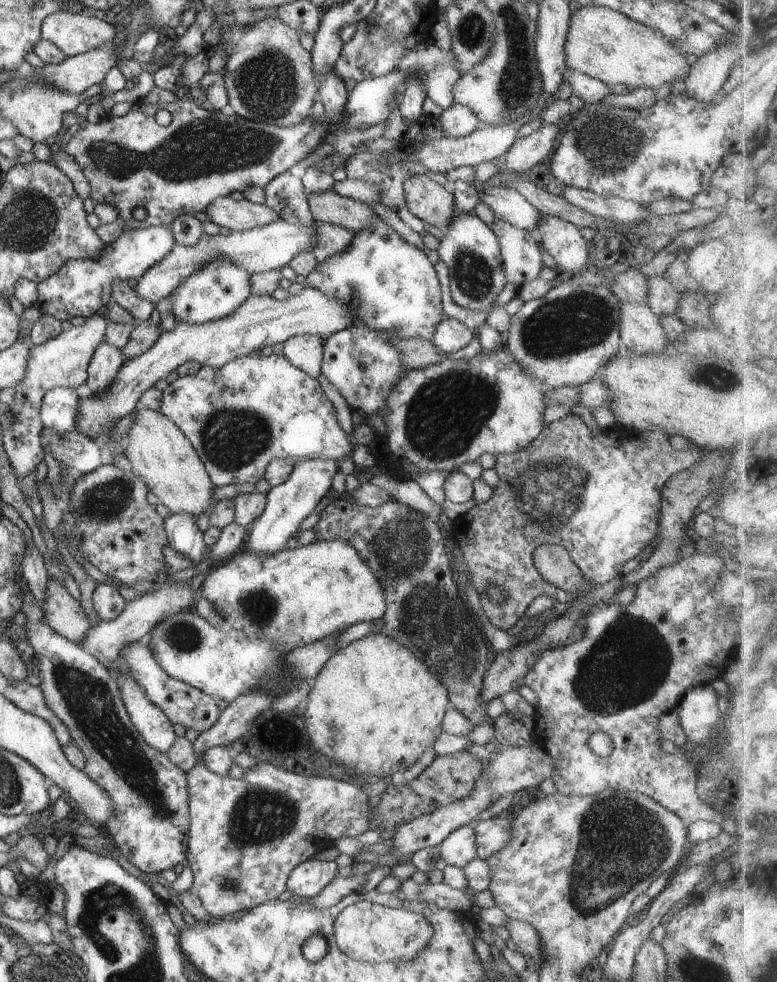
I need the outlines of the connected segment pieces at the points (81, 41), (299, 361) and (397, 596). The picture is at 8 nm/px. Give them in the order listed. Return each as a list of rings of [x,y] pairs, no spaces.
[[[60,10],[44,17],[41,26],[41,38],[56,44],[68,57],[85,53],[118,39],[117,28],[102,19],[82,16],[79,11]]]
[[[296,335],[283,342],[282,355],[290,364],[308,373],[312,378],[318,378],[321,374],[323,361],[323,342],[320,337],[314,335]]]
[[[344,496],[331,501],[320,513],[320,520],[313,527],[316,541],[340,539],[354,547],[367,567],[380,581],[386,601],[386,612],[381,616],[384,626],[380,630],[384,636],[398,641],[406,647],[429,671],[447,688],[449,702],[476,726],[493,724],[488,715],[488,705],[481,701],[483,678],[490,666],[492,646],[483,632],[482,626],[472,608],[466,608],[466,600],[460,600],[459,586],[452,578],[453,559],[448,547],[448,539],[440,532],[440,520],[402,504],[395,498],[387,500],[379,507],[369,507],[349,502]]]

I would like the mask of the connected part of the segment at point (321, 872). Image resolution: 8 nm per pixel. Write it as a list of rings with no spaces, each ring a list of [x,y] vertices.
[[[308,859],[292,870],[286,886],[292,895],[314,898],[327,884],[339,876],[336,861]]]

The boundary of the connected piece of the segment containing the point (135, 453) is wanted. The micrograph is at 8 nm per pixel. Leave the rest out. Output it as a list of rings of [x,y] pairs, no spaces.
[[[137,409],[128,433],[123,436],[123,452],[132,464],[131,471],[140,477],[170,513],[192,513],[196,518],[212,504],[216,487],[210,480],[198,453],[187,436],[159,410]]]

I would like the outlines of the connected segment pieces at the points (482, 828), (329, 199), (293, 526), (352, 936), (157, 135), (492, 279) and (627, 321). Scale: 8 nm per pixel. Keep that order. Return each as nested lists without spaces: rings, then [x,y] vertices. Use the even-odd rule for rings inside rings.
[[[508,813],[492,817],[487,821],[476,821],[474,826],[476,858],[486,860],[504,848],[504,845],[508,844],[511,839],[512,823],[513,820]]]
[[[332,189],[307,193],[307,201],[316,222],[338,225],[351,230],[354,234],[382,221],[367,204],[342,197]]]
[[[308,459],[301,460],[294,464],[294,468],[290,476],[278,486],[272,487],[267,492],[267,503],[262,514],[254,521],[252,532],[248,534],[248,541],[246,540],[246,551],[254,551],[257,555],[275,555],[275,552],[281,551],[286,546],[288,538],[297,536],[298,526],[300,523],[310,515],[316,505],[332,490],[332,478],[338,472],[338,463],[332,459]]]
[[[370,901],[348,905],[332,922],[338,948],[350,958],[366,963],[406,963],[412,961],[433,937],[427,918],[419,912],[393,909]]]
[[[177,98],[173,102],[169,103],[149,103],[148,101],[139,101],[133,104],[133,107],[122,116],[106,116],[101,121],[95,123],[88,120],[78,121],[75,125],[72,125],[63,134],[55,136],[53,141],[49,141],[48,145],[52,152],[64,151],[69,154],[78,163],[78,166],[82,169],[84,176],[90,183],[90,198],[96,203],[108,203],[117,208],[119,216],[124,219],[125,229],[149,227],[150,225],[168,225],[182,214],[194,215],[195,212],[205,212],[207,206],[212,204],[214,200],[220,197],[228,197],[235,190],[243,192],[248,187],[265,187],[275,176],[280,173],[286,172],[291,166],[304,161],[307,156],[315,151],[324,141],[327,140],[327,135],[331,130],[331,122],[328,117],[314,118],[312,116],[305,118],[302,122],[295,124],[291,127],[277,127],[276,125],[267,125],[266,123],[259,123],[258,121],[249,121],[236,114],[225,115],[220,111],[210,111],[202,108],[197,101],[191,98]],[[158,110],[168,110],[172,115],[172,121],[168,126],[161,126],[156,122],[154,115]],[[134,208],[144,208],[146,215],[142,220],[137,220],[132,217],[132,210]]]
[[[457,210],[448,226],[442,231],[445,235],[438,239],[439,246],[436,252],[449,269],[453,301],[461,308],[490,312],[496,306],[492,305],[493,302],[507,284],[496,235],[474,212],[458,213]]]
[[[622,300],[619,306],[619,333],[622,345],[630,351],[649,355],[667,350],[668,338],[659,316],[647,302]]]

